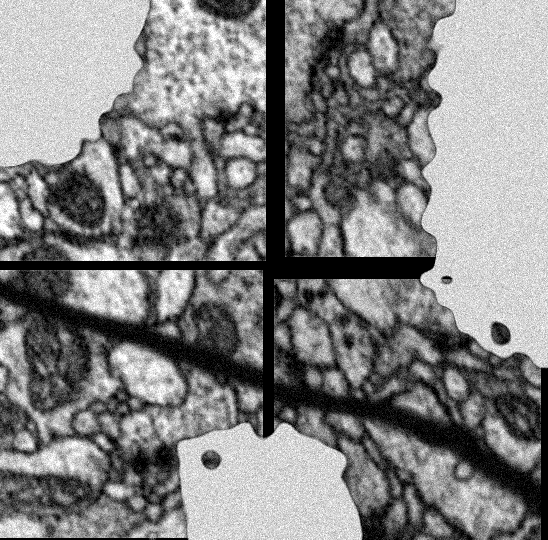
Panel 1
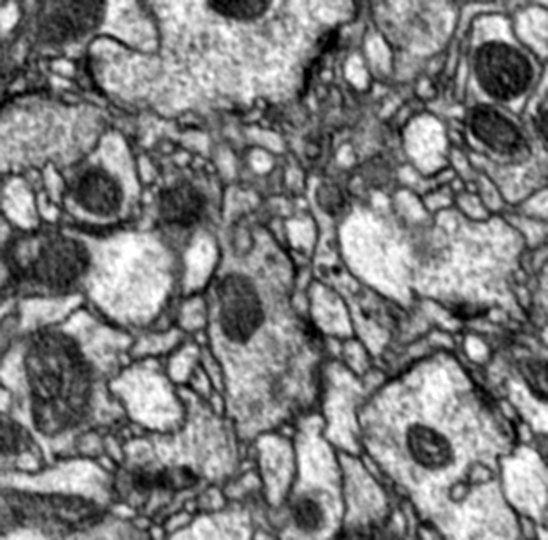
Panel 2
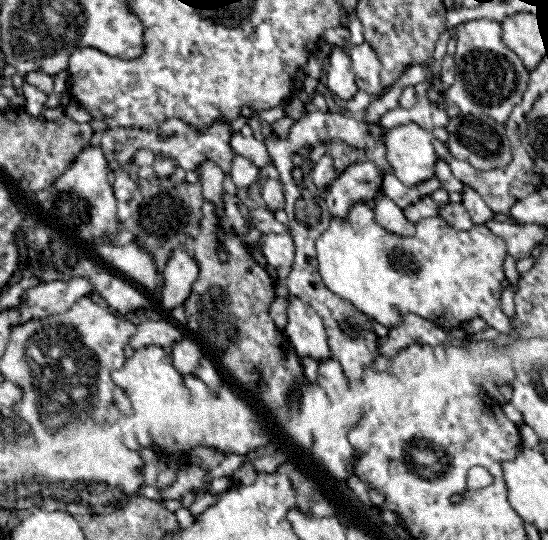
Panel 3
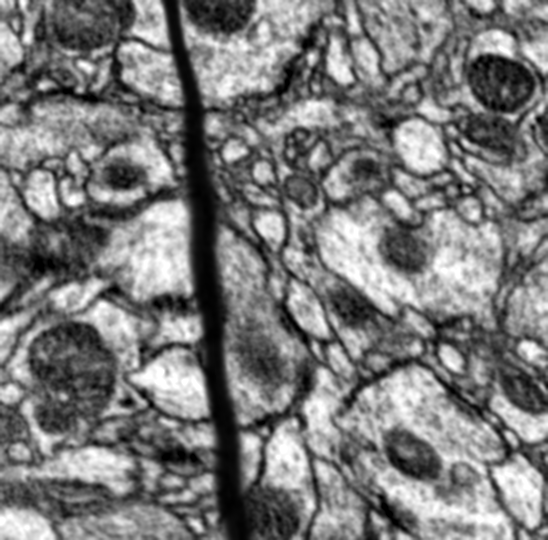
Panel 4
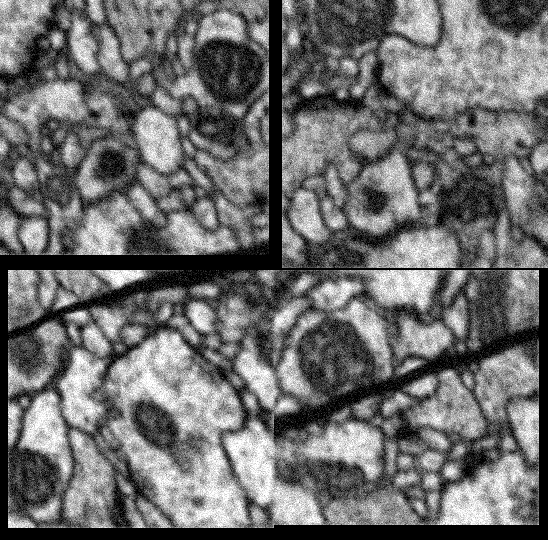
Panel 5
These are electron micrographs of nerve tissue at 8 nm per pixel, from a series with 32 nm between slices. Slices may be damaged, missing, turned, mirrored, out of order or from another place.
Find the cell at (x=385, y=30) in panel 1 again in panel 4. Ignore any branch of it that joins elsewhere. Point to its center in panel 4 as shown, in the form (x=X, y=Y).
(x=367, y=57)

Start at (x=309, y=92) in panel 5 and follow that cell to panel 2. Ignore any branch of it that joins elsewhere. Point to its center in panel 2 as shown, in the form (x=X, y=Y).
(x=19, y=86)

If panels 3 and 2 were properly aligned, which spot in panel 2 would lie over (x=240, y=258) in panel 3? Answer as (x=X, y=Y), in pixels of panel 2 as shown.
(x=262, y=244)

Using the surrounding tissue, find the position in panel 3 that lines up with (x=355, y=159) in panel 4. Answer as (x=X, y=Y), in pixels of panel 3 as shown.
(x=355, y=172)

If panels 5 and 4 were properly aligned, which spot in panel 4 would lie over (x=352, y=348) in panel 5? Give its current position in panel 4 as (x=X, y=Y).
(x=88, y=350)

